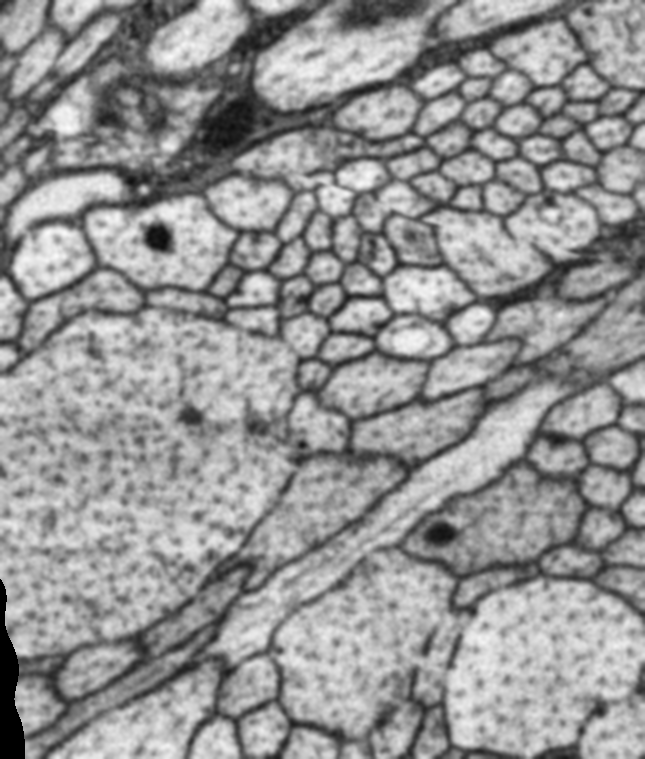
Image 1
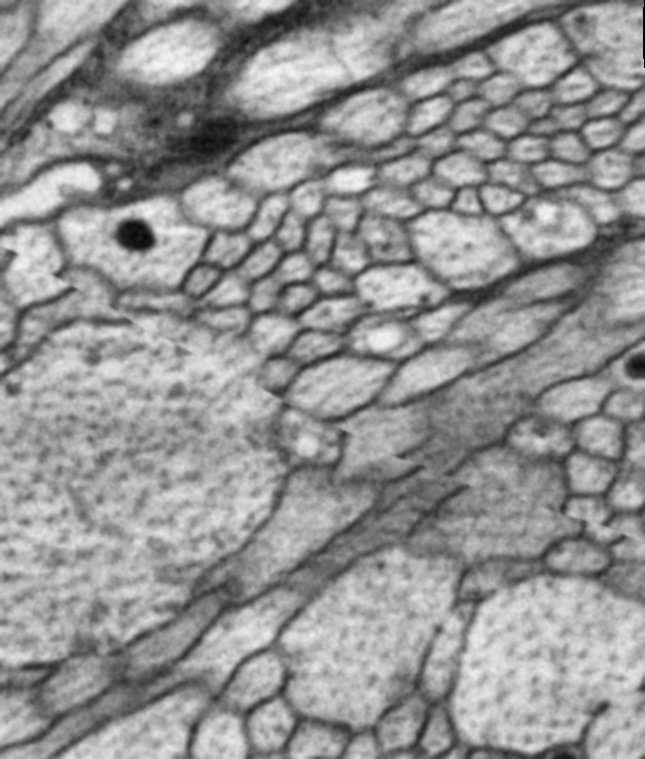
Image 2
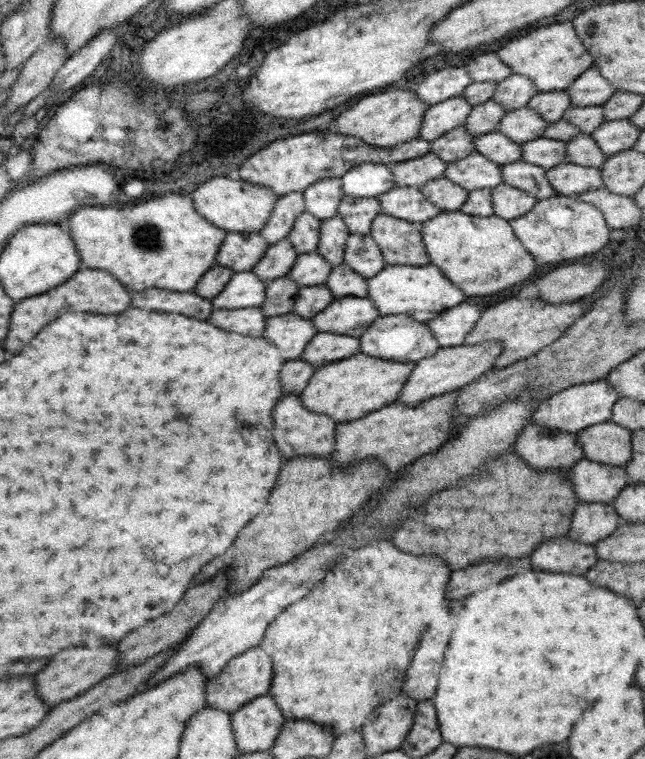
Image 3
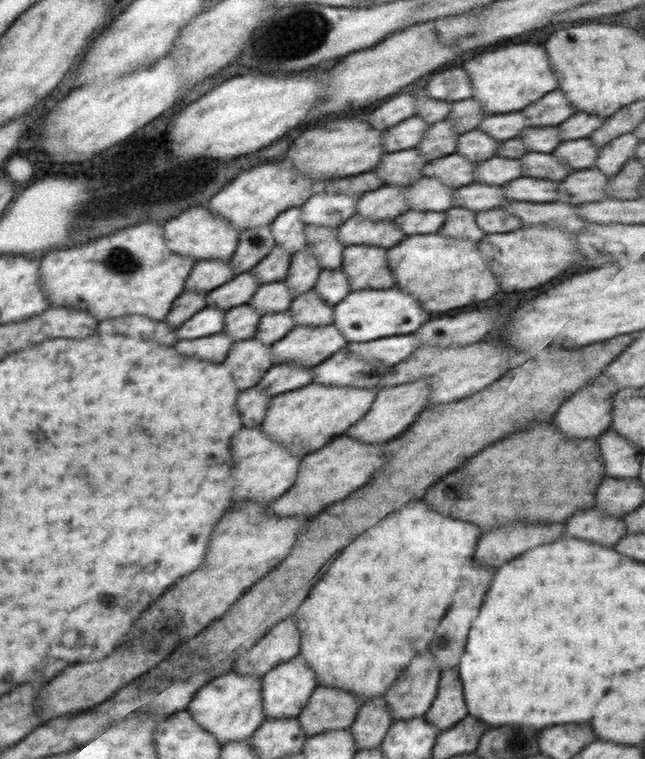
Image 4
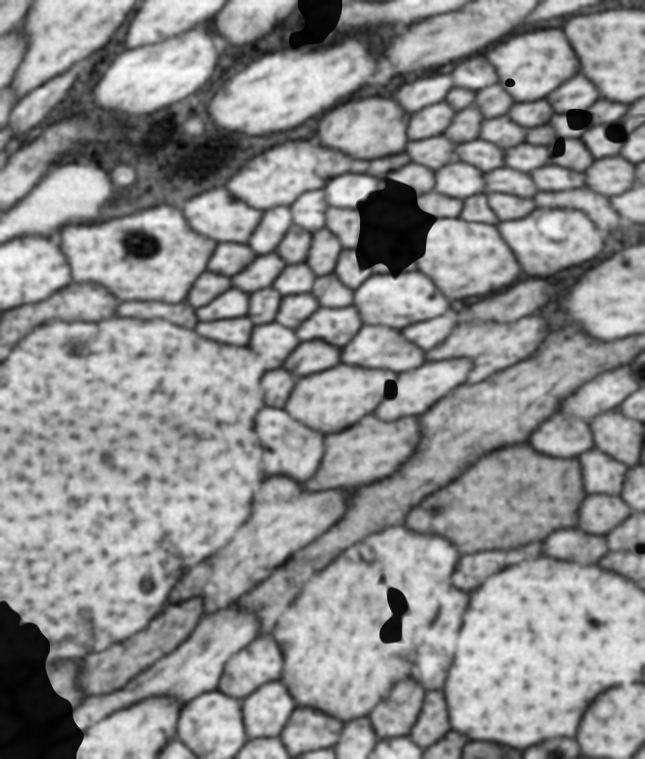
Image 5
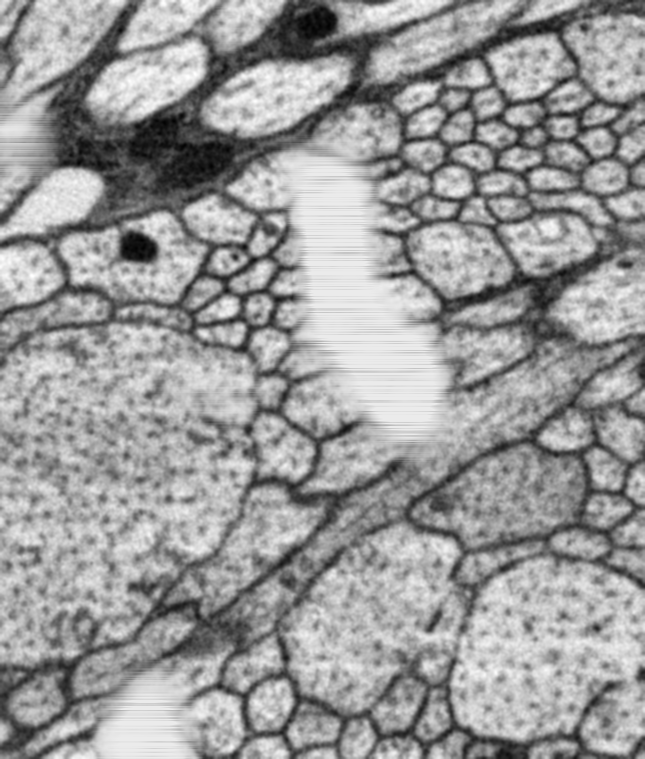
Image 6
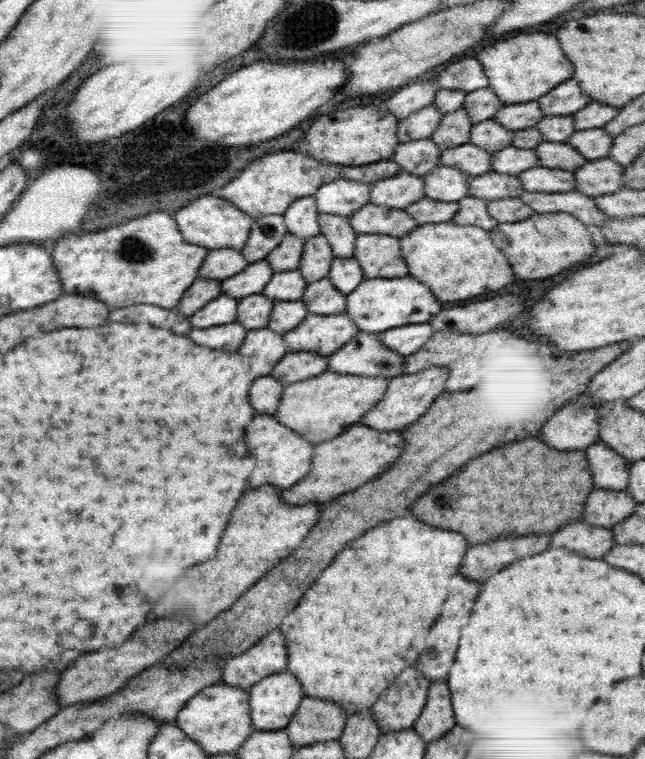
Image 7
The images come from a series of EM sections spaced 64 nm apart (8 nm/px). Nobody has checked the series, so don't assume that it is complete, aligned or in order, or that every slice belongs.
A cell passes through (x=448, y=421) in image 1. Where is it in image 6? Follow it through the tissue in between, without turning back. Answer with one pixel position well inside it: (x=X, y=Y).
(x=364, y=453)

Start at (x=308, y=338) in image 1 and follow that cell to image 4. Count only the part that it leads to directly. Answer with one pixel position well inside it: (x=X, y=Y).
(x=246, y=362)

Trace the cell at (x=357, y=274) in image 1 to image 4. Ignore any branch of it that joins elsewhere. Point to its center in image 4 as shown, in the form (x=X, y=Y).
(x=308, y=310)

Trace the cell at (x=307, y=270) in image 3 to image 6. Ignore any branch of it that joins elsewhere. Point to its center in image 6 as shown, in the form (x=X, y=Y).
(x=289, y=283)

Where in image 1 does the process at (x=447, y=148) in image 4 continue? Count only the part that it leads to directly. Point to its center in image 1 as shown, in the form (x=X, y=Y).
(x=480, y=114)

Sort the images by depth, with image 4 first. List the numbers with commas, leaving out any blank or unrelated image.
4, 7, 6, 5, 2, 3, 1

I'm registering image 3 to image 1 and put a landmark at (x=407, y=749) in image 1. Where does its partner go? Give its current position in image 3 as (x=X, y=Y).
(x=397, y=747)

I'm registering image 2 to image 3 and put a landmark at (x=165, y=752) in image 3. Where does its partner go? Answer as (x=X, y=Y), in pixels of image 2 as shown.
(x=176, y=757)

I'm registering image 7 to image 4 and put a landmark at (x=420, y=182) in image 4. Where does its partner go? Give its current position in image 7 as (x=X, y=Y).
(x=430, y=173)

